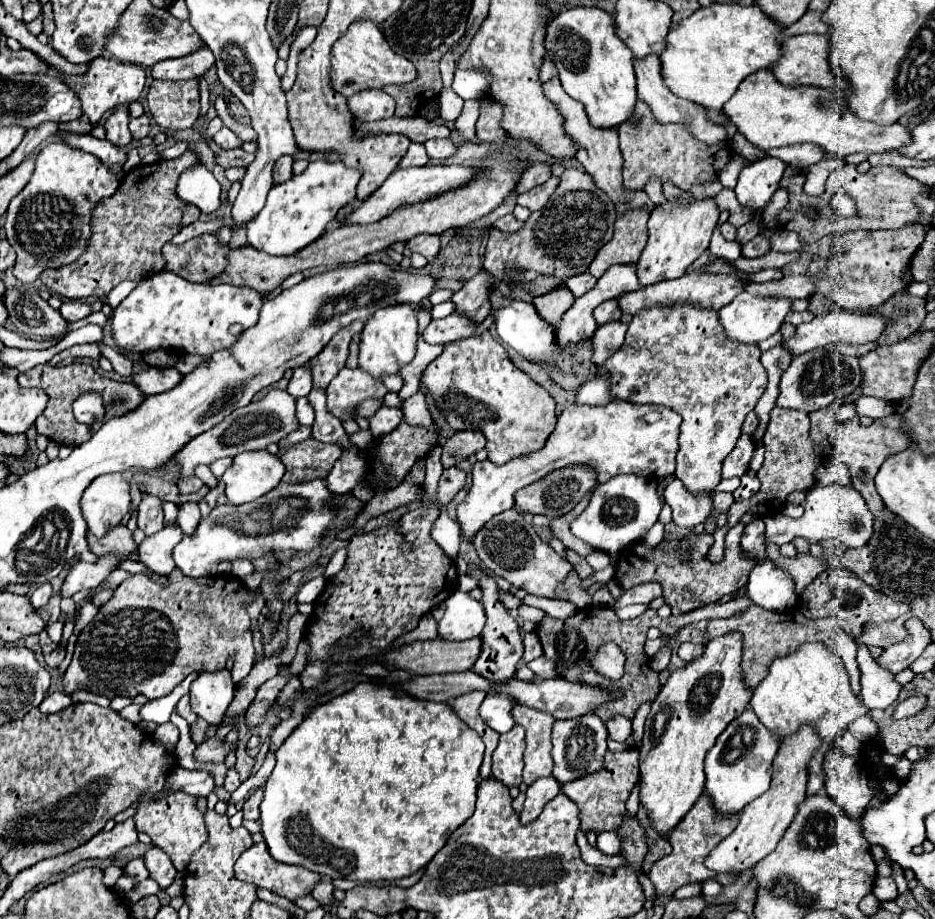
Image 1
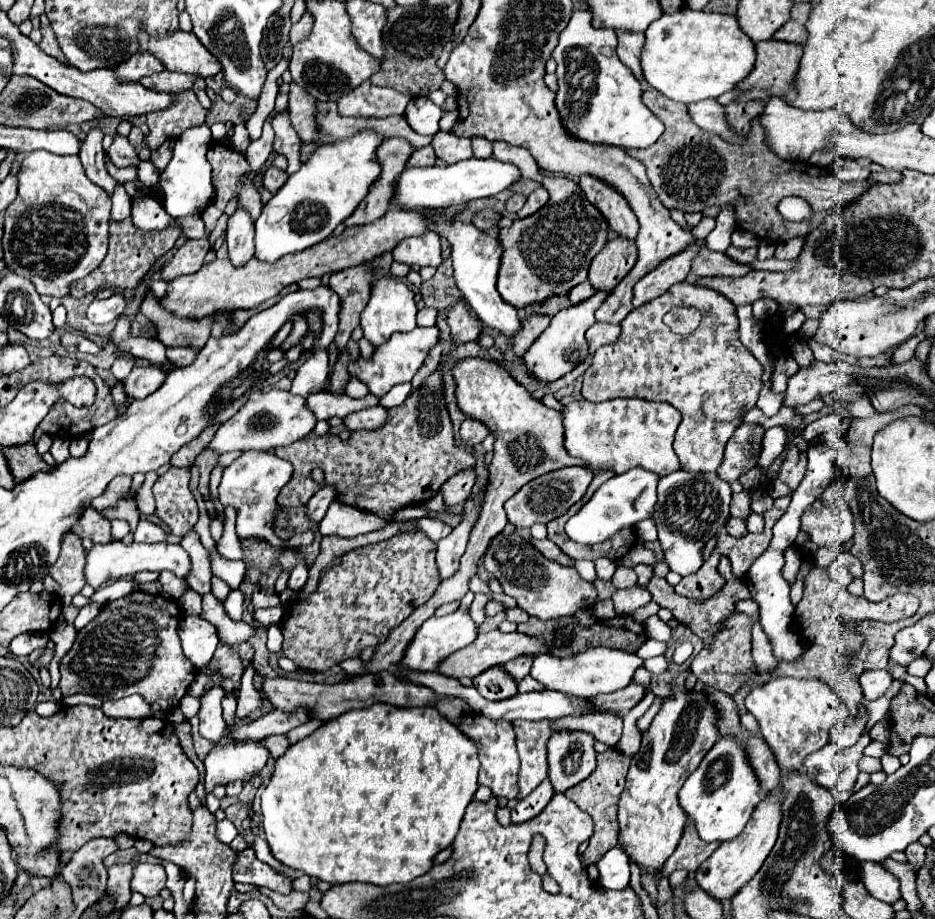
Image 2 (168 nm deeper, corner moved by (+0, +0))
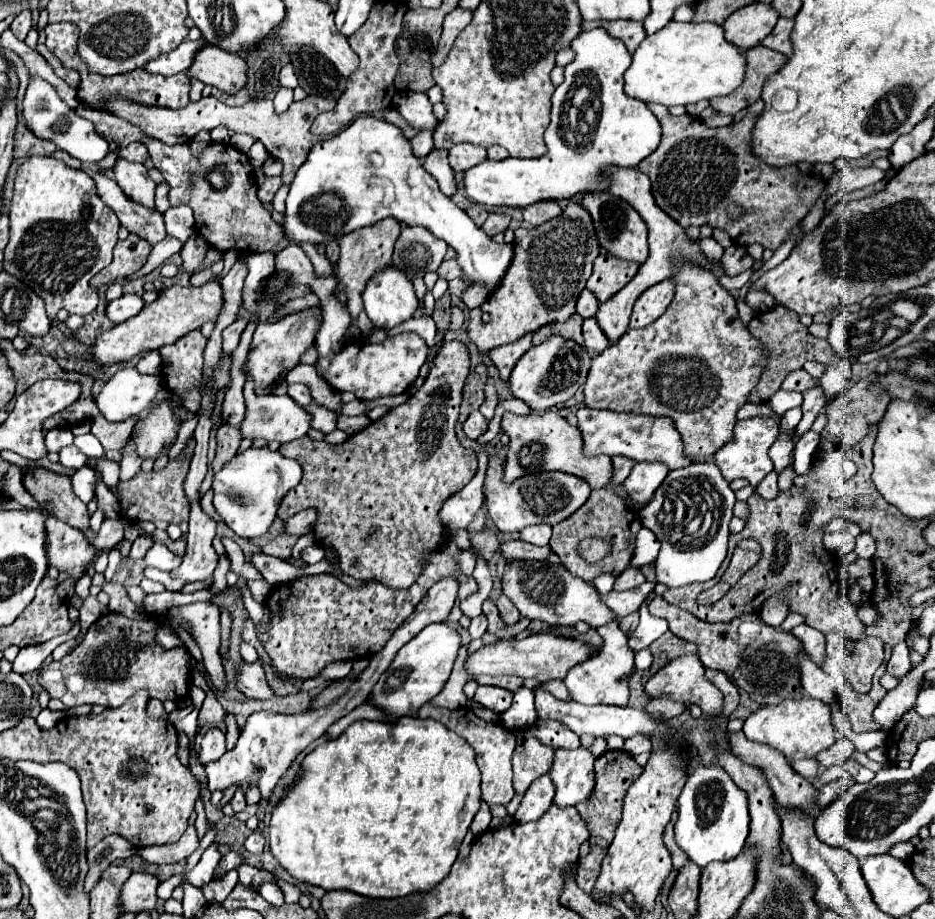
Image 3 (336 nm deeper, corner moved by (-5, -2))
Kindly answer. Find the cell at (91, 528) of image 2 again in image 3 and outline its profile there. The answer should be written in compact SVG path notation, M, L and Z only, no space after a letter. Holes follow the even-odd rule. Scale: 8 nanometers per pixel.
M28 469L24 475L24 487L38 503L50 509L48 513L52 517L78 529L86 529L90 525L86 503L74 495L70 477L52 473L48 469Z

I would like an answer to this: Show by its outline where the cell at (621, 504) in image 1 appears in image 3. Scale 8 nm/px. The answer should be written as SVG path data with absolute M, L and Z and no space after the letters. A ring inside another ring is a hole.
M642 461L636 463L630 471L628 479L624 481L624 489L628 491L630 499L636 503L648 503L654 491L660 487L664 477L668 475L668 467L660 461Z

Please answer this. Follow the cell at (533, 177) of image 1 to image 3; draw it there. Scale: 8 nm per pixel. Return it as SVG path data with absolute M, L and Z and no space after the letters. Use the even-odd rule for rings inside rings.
M492 213L492 215L488 215L488 219L486 219L486 223L484 223L482 229L484 229L486 235L494 237L496 233L506 231L506 227L508 227L510 221L512 221L512 219L510 219L508 215L496 215L496 213Z

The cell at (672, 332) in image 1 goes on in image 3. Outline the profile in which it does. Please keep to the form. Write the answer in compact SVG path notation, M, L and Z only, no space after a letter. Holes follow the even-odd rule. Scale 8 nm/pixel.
M684 261L676 265L672 277L676 291L666 313L642 331L628 329L614 347L610 345L592 359L590 373L584 383L584 403L592 409L670 417L684 439L686 455L694 461L704 461L730 441L736 411L746 403L750 389L754 389L760 381L768 357L764 345L740 321L734 297L718 283L714 273L696 263Z

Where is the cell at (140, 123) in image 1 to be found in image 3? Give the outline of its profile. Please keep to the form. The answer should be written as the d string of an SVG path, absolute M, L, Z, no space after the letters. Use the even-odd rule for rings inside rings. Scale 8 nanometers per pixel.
M130 143L126 147L120 147L120 153L118 153L122 159L126 161L134 161L134 163L146 163L148 159L148 149L142 145L142 143Z

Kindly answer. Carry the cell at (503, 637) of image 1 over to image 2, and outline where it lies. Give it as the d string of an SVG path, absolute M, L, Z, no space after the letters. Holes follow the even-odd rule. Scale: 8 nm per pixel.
M503 665L489 667L489 671L483 671L473 679L473 685L485 699L507 699L509 695L517 693L517 681L503 669Z

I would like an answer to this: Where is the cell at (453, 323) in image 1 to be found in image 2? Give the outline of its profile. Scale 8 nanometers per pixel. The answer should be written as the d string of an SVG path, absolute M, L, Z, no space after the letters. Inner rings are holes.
M433 325L433 327L415 327L409 333L393 333L389 343L385 343L385 347L377 347L369 361L359 359L357 363L349 365L349 373L351 375L361 375L361 381L369 387L369 393L373 393L377 397L383 397L393 385L413 379L413 375L417 373L417 369L425 361L425 355L429 353L429 349L433 345L437 345L439 335L441 335L441 331L439 331L437 325Z

